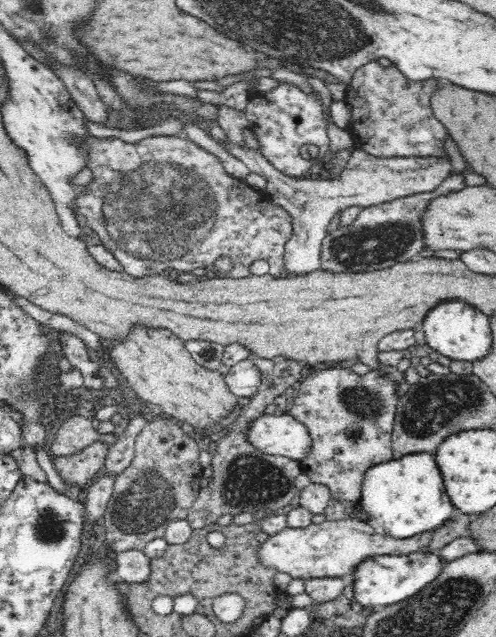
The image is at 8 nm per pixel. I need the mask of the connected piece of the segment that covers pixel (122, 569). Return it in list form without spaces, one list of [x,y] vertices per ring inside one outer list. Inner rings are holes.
[[[140,550],[117,552],[115,556],[117,574],[124,584],[139,586],[149,582],[151,576],[150,558]]]

